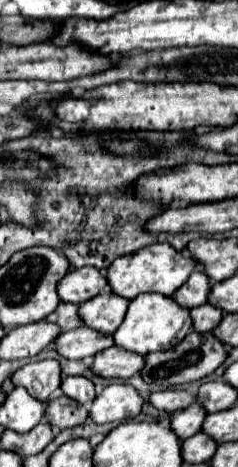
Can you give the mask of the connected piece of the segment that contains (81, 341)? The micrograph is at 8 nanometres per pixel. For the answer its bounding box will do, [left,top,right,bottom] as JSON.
[57,325,113,359]

